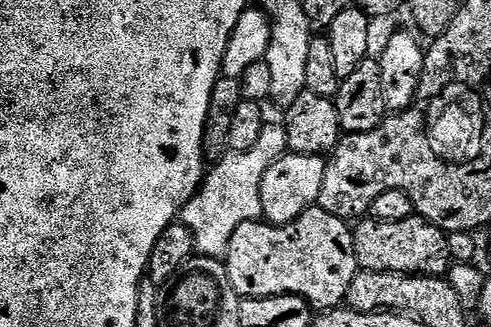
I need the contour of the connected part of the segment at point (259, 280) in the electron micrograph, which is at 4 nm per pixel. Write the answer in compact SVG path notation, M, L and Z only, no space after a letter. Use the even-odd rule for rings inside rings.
M311 205L302 212L296 219L290 220L288 223L272 223L269 221L253 221L241 223L234 232L231 233L230 243L227 246L227 253L224 258L224 264L227 271L227 279L230 282L232 289L236 294L246 291L243 300L251 299L267 299L270 295L299 295L302 291L306 291L307 295L314 295L314 299L318 299L318 309L333 309L347 298L349 286L355 274L360 270L357 259L353 251L354 231L351 224L347 220L341 219L338 216L333 216L332 213L325 212L324 209L317 205Z

